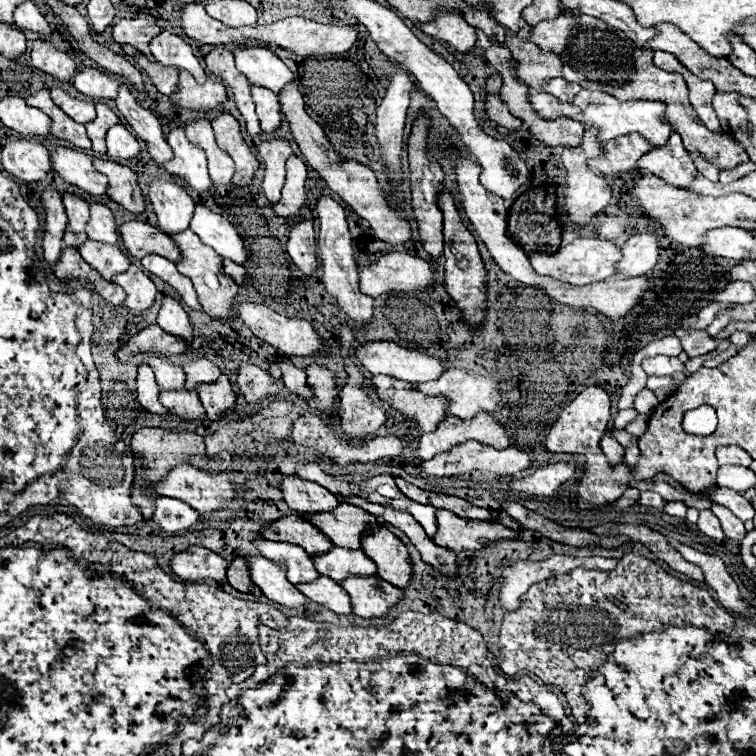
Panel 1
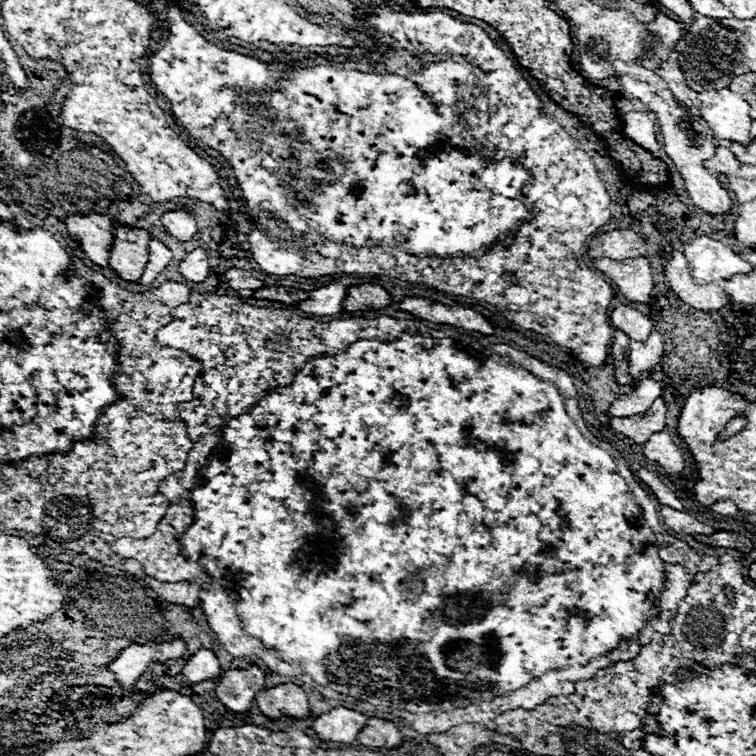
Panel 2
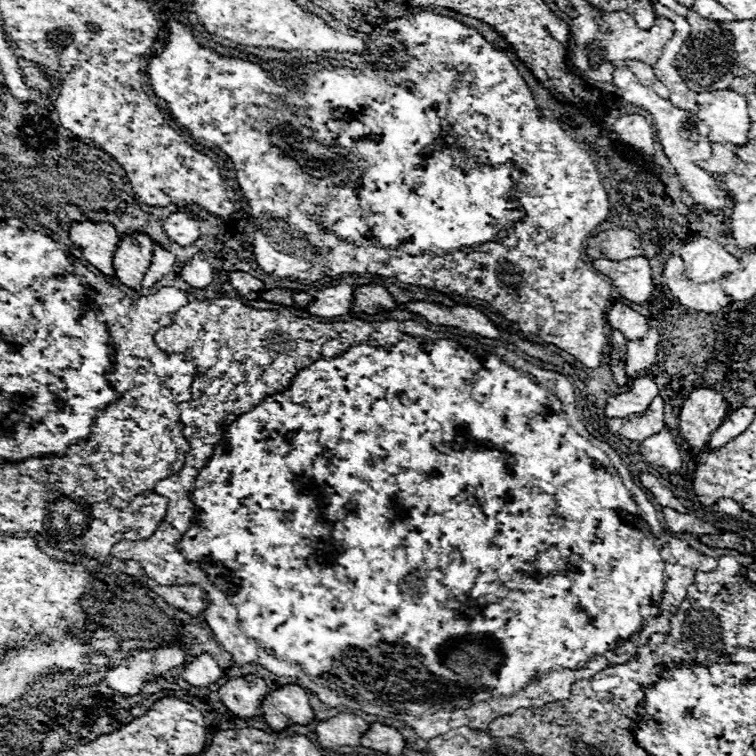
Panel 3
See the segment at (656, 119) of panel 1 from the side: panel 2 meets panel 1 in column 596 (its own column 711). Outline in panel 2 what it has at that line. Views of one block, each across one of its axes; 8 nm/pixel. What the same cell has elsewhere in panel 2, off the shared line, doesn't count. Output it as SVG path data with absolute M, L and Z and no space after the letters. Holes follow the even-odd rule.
M728 88L700 92L698 114L710 124L716 140L732 140L750 144L750 106L748 102Z

